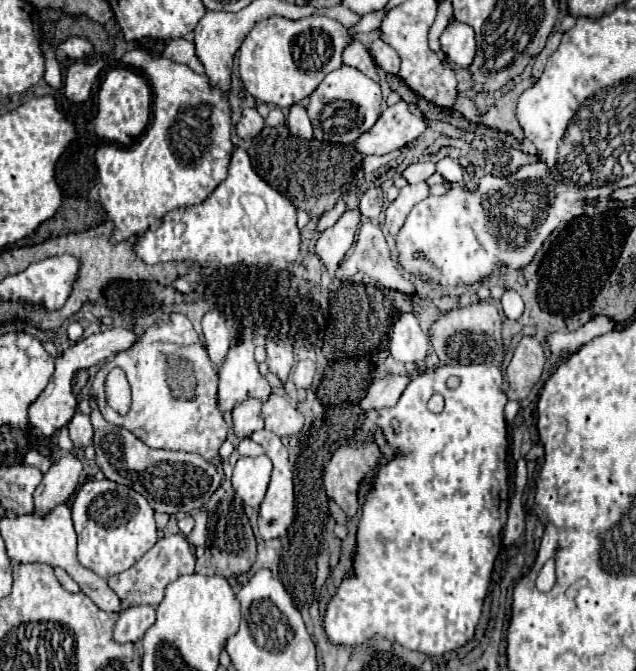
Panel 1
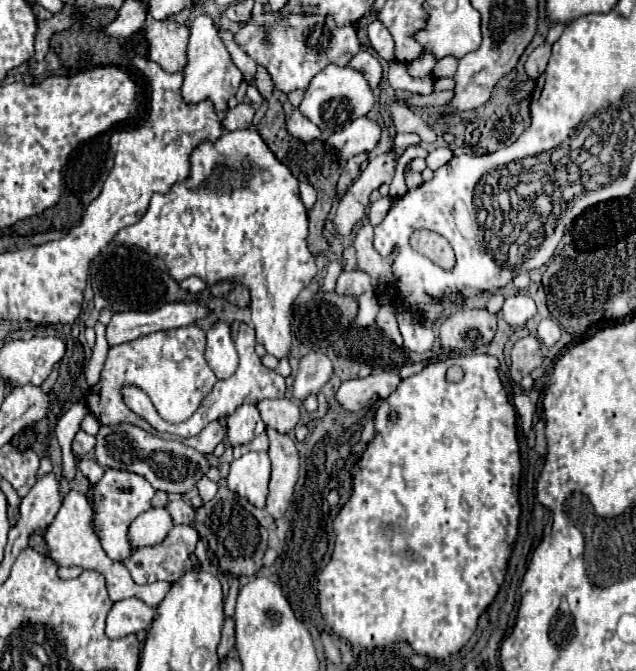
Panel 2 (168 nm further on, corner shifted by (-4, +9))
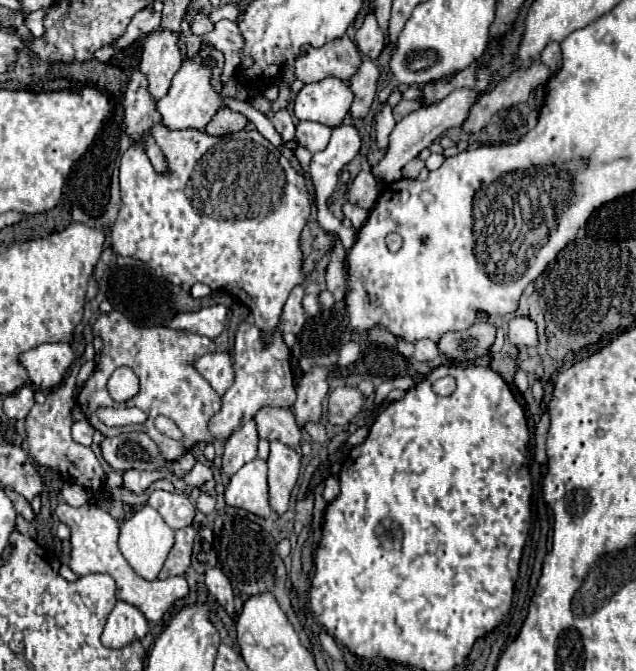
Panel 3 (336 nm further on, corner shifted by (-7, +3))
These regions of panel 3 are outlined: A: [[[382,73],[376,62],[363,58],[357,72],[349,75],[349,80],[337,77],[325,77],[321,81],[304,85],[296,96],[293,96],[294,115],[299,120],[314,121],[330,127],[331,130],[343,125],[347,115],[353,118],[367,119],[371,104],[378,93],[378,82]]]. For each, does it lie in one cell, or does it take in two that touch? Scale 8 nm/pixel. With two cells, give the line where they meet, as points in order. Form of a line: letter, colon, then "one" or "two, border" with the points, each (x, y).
A: two, border (348, 80), (350, 91), (354, 95), (350, 105), (350, 114)

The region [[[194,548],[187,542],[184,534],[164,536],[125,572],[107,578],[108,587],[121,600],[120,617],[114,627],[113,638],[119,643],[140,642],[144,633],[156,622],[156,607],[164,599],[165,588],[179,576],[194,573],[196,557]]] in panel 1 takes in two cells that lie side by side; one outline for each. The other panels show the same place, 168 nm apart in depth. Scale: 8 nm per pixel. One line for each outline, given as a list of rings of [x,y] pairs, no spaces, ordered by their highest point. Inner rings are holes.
[[[184,534],[164,536],[158,539],[132,568],[107,578],[108,587],[118,596],[124,607],[151,604],[156,608],[164,599],[168,584],[177,580],[179,576],[194,573],[197,558],[193,551],[194,548],[187,542]]]
[[[151,604],[124,607],[119,614],[113,633],[114,641],[119,643],[140,642],[144,633],[156,622],[156,608]]]

